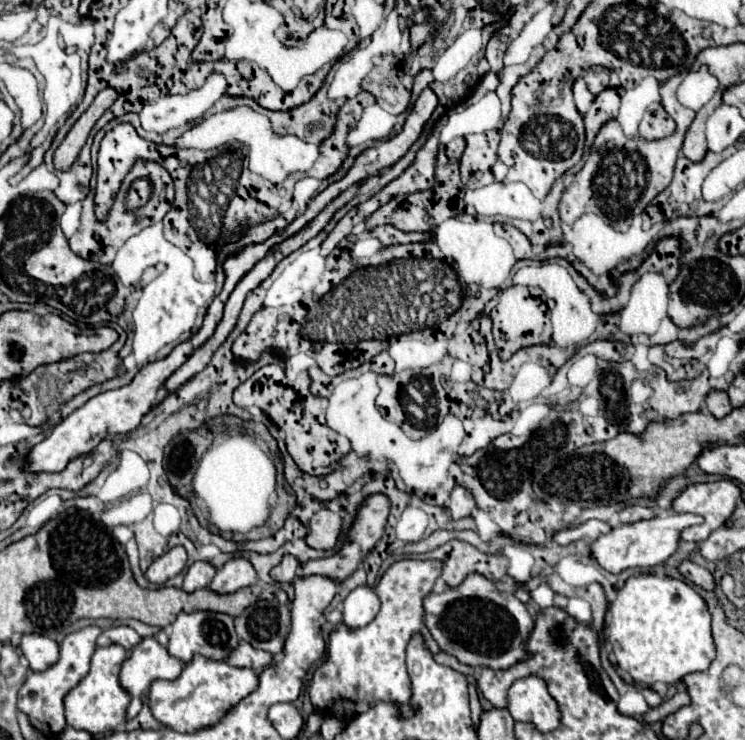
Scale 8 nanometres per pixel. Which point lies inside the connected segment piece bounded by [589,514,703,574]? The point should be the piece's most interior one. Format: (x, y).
(644, 543)

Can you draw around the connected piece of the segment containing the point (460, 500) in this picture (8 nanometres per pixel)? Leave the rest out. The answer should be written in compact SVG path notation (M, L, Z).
M455 486L451 492L451 498L449 498L449 506L447 506L449 514L455 520L459 520L459 518L469 516L473 512L473 508L475 508L475 500L473 500L471 492L463 486Z

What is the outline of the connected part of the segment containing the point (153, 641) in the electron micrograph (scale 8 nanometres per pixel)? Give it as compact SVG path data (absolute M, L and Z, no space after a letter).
M145 636L137 646L131 648L129 658L121 666L121 684L131 692L131 704L127 708L127 720L133 720L141 710L141 696L153 680L173 680L181 672L181 662L173 658L155 636Z

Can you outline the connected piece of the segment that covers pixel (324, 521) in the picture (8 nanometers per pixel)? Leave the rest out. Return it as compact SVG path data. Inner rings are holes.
M321 508L313 514L313 518L307 524L307 536L305 542L311 548L317 550L331 550L337 542L337 536L341 532L341 516L331 512L329 508Z

